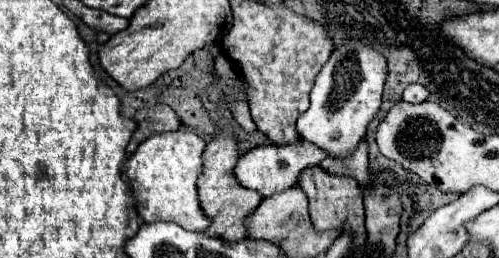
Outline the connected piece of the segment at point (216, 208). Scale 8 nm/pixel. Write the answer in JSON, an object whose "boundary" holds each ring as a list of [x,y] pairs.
{"boundary":[[[230,130],[222,132],[220,136],[216,136],[204,150],[202,154],[202,172],[198,178],[198,198],[200,198],[200,208],[204,210],[204,214],[210,218],[210,226],[206,228],[206,236],[212,238],[224,238],[230,242],[238,242],[242,238],[246,238],[246,228],[244,228],[244,218],[246,214],[254,212],[262,200],[262,196],[258,192],[246,190],[238,184],[238,180],[234,178],[232,170],[236,166],[240,152],[238,152],[238,142],[232,136]]]}

